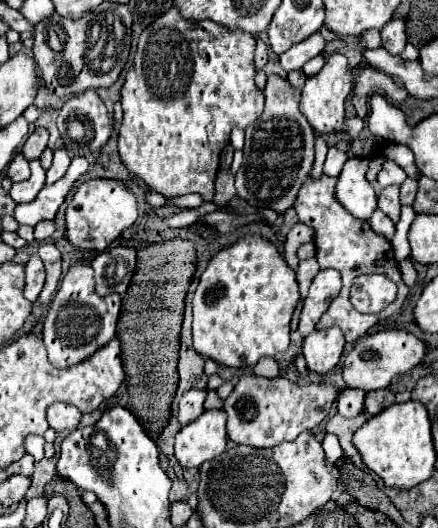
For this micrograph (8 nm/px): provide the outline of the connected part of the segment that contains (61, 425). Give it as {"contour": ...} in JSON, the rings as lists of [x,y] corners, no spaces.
{"contour":[[[55,403],[55,405],[51,405],[47,409],[49,427],[55,429],[55,431],[77,429],[79,427],[79,419],[81,419],[79,409],[75,409],[73,405],[67,405],[67,403]]]}

